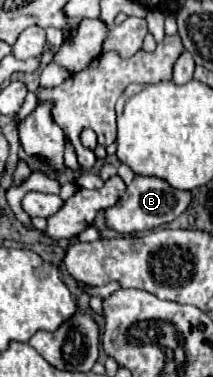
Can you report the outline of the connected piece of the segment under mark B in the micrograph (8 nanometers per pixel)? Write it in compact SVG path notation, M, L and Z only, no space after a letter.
M136 176L128 184L126 194L120 198L120 202L116 202L108 210L104 210L104 220L106 220L108 228L112 228L120 234L134 234L134 232L152 230L156 226L172 222L188 208L188 204L190 204L190 192L176 190L168 182L154 178L154 176Z

